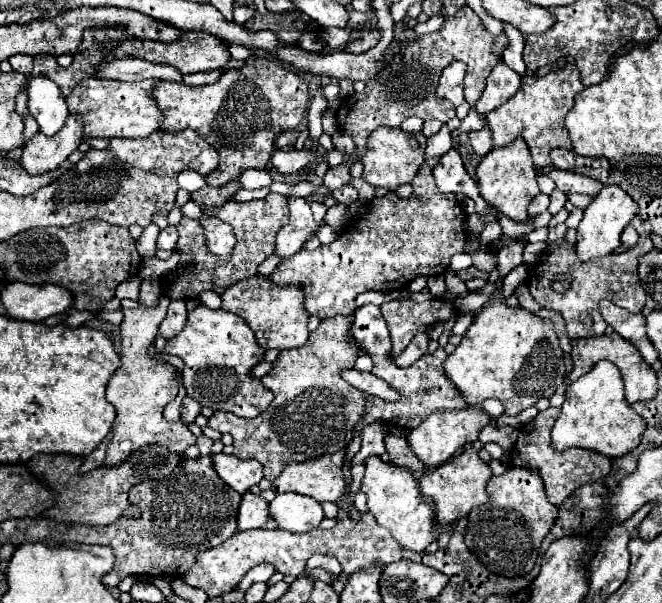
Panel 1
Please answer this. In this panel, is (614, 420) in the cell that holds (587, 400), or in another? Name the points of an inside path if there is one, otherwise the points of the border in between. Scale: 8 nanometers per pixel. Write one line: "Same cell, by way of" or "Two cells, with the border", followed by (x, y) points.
Same cell, by way of (600, 408)

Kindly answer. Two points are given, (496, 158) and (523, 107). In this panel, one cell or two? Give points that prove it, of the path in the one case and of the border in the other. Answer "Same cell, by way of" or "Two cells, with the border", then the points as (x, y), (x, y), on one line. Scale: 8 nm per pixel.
Two cells, with the border (493, 147), (501, 148), (511, 144), (517, 137), (524, 137), (532, 155), (534, 166), (539, 171)

